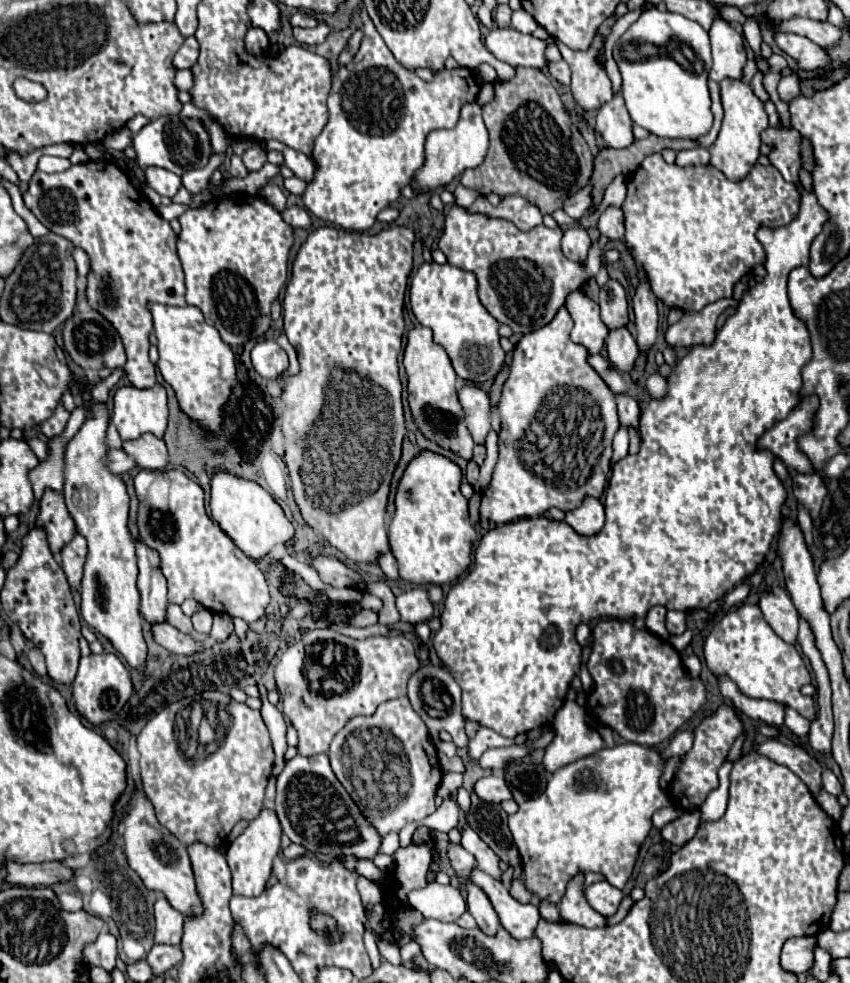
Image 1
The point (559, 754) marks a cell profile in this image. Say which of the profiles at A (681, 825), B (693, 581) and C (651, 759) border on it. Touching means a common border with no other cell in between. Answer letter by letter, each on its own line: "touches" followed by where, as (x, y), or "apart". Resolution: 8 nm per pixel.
A: apart
B: touches (557, 712)
C: touches (576, 759)

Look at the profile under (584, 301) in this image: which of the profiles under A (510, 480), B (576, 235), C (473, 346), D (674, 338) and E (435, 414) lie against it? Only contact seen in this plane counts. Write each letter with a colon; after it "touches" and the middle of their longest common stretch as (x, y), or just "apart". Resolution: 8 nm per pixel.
A: touches (571, 330)
B: apart
C: apart
D: apart
E: apart

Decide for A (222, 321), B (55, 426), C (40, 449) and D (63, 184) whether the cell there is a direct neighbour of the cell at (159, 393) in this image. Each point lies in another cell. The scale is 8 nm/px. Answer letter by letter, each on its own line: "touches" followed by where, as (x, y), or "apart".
A: apart
B: apart
C: apart
D: touches (143, 387)

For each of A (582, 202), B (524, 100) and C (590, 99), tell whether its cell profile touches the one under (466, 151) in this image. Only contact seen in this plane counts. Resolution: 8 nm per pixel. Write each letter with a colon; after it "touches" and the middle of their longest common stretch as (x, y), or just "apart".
A: apart
B: touches (488, 143)
C: apart

